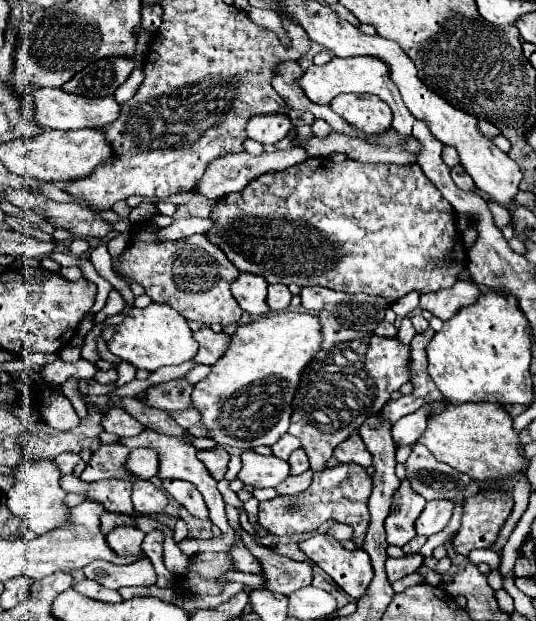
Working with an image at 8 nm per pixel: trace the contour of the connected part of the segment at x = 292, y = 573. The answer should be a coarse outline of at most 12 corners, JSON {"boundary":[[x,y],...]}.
{"boundary":[[254,542],[246,548],[260,560],[272,592],[290,594],[312,584],[312,566],[294,562]]}

